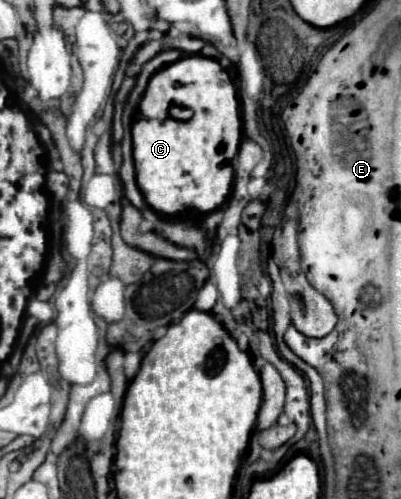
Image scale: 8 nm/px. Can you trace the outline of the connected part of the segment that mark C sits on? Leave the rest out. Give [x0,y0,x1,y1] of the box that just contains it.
[131,56,241,216]

